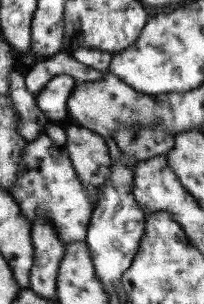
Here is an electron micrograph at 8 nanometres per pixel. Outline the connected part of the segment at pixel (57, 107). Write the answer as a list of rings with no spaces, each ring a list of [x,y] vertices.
[[[57,74],[34,97],[36,107],[48,123],[59,123],[67,116],[66,102],[74,83],[69,76]]]

